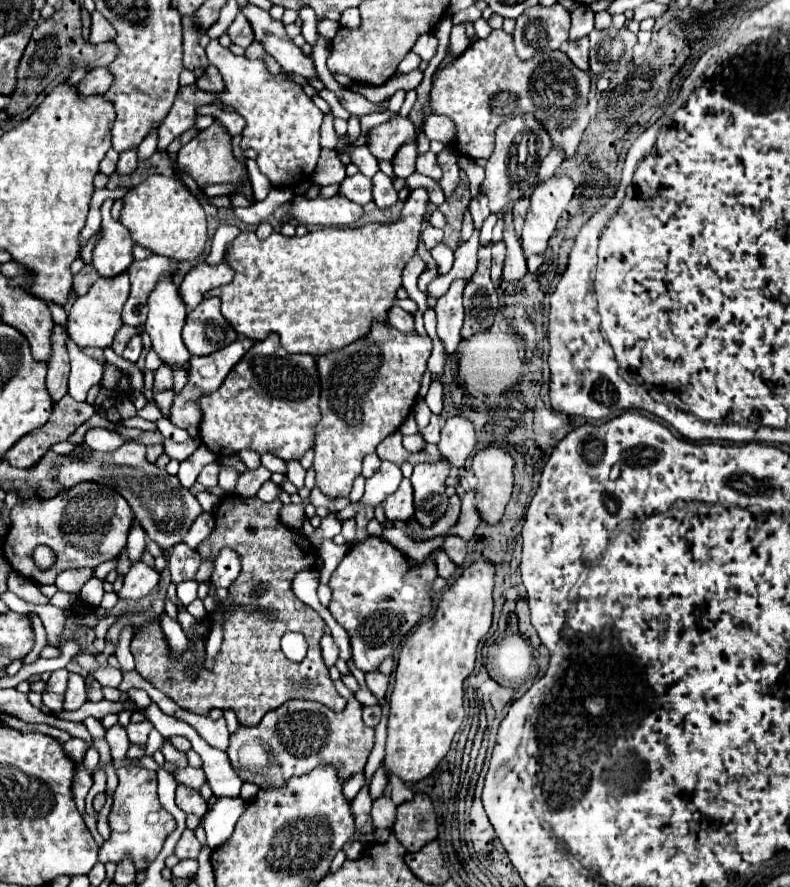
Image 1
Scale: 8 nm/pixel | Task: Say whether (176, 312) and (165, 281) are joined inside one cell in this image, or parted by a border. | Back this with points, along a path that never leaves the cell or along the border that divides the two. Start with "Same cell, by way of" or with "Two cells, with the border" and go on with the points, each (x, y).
Same cell, by way of (168, 297)

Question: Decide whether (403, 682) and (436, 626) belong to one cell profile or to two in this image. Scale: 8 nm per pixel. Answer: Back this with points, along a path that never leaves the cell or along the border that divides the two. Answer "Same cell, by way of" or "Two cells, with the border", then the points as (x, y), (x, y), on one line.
Same cell, by way of (421, 667)

